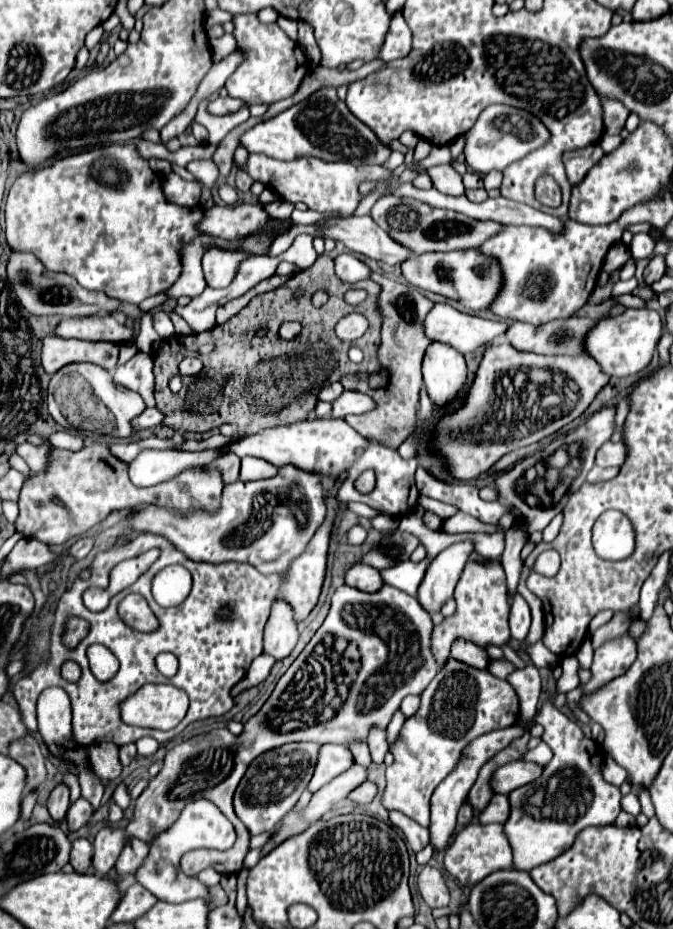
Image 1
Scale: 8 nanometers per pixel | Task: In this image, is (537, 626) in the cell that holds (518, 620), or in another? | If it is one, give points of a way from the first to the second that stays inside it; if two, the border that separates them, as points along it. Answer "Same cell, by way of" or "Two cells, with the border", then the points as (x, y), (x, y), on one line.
Two cells, with the border (516, 592), (521, 593), (525, 598), (532, 613), (532, 623), (523, 644)

